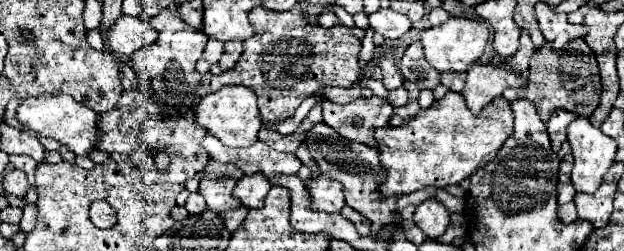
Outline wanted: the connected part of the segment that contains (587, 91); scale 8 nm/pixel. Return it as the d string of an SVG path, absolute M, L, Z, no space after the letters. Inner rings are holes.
M546 43L530 57L528 67L528 83L520 89L506 89L504 97L512 99L526 99L532 101L538 109L540 119L546 123L554 109L566 109L578 113L580 117L590 117L594 109L600 105L602 95L602 77L598 69L598 61L594 53L576 53L570 47L554 49Z

